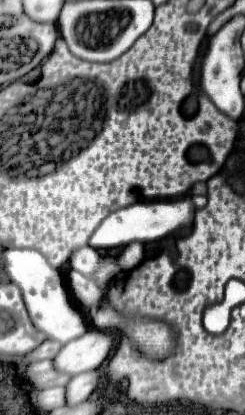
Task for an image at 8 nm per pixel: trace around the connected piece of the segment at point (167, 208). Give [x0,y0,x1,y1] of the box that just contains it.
[90,196,196,248]

